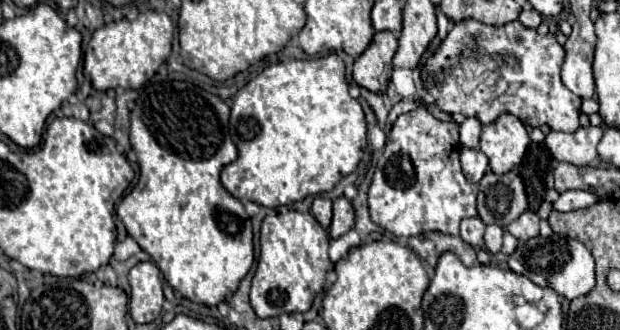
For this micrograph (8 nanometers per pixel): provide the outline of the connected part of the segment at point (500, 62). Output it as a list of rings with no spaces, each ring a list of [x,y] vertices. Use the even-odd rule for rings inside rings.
[[[521,23],[517,29],[521,29],[521,63],[517,63],[517,59],[511,55],[497,59],[475,59],[471,53],[467,53],[459,59],[459,65],[441,79],[439,85],[433,85],[423,73],[425,87],[435,97],[439,109],[451,115],[461,113],[465,117],[477,117],[487,125],[493,123],[503,111],[509,111],[533,127],[549,125],[557,131],[575,133],[581,127],[579,115],[583,99],[561,83],[559,63],[565,57],[563,47],[555,41],[553,33],[539,35],[535,29],[521,27]]]

